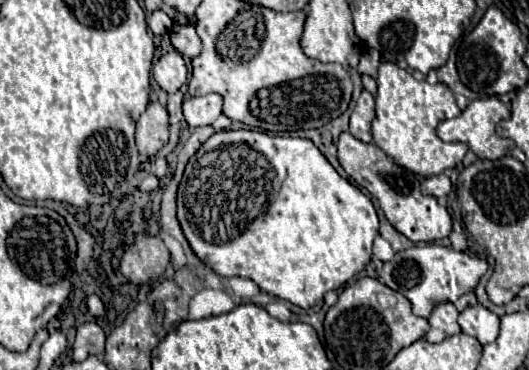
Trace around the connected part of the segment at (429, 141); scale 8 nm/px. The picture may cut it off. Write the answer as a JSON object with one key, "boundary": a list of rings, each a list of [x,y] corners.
{"boundary":[[[383,62],[379,66],[379,76],[377,76],[377,86],[379,86],[379,92],[375,96],[375,108],[377,108],[377,116],[373,120],[373,142],[387,154],[393,158],[395,164],[415,172],[415,174],[421,174],[421,176],[435,176],[435,174],[441,174],[443,170],[447,168],[455,168],[465,152],[467,152],[467,146],[463,142],[443,142],[437,134],[435,134],[435,128],[439,124],[439,120],[443,118],[454,118],[459,115],[459,108],[455,104],[455,96],[453,92],[437,82],[435,86],[431,86],[429,82],[425,80],[417,80],[411,72],[399,68],[397,64],[393,62]]]}

